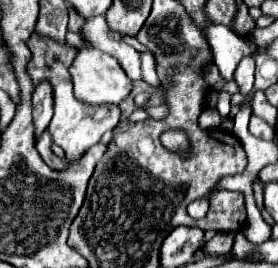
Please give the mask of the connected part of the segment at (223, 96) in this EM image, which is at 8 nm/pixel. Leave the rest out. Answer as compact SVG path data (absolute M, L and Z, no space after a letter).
M218 90L218 101L216 109L222 118L226 118L231 110L231 96L225 91Z

